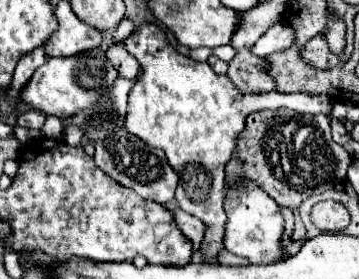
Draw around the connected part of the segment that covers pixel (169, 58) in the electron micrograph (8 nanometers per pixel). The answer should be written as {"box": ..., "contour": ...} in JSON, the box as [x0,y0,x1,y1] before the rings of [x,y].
{"box":[126,25,333,263],"contour":[[[142,25],[128,39],[126,49],[134,55],[142,67],[142,77],[130,91],[126,129],[140,137],[150,147],[160,147],[168,163],[180,175],[176,189],[176,203],[186,213],[206,223],[206,237],[202,249],[206,261],[212,263],[216,253],[224,247],[224,197],[226,181],[224,167],[234,155],[234,141],[246,127],[246,117],[260,109],[292,109],[302,115],[330,113],[333,100],[327,95],[304,95],[304,93],[264,93],[264,95],[242,95],[226,75],[216,75],[206,61],[194,61],[188,55],[178,53],[166,39],[166,33],[156,25]]]}

